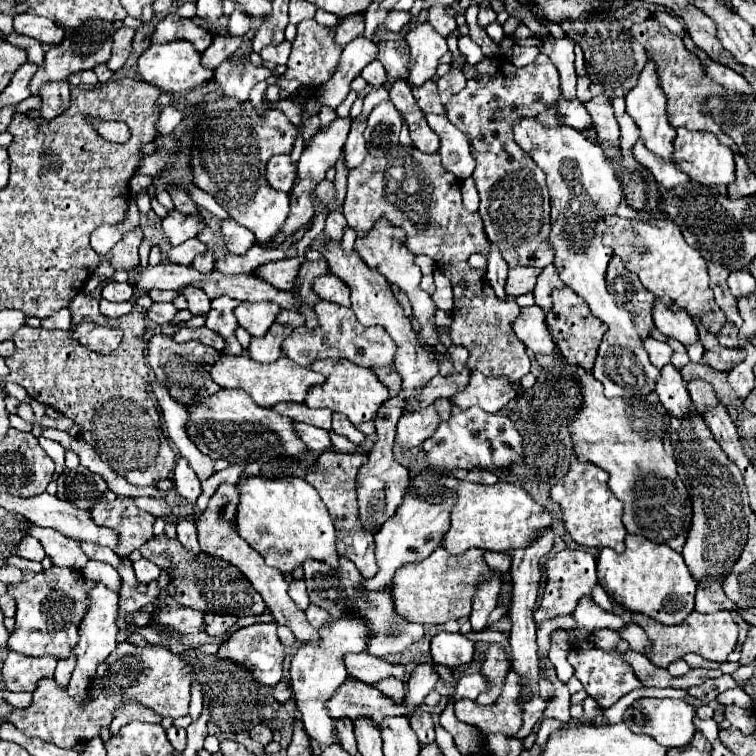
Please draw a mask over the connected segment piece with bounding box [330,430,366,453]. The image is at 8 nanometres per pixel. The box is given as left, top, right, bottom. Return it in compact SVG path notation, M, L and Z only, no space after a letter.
M330 430L330 439L331 439L332 445L339 451L347 452L347 453L354 453L354 452L365 453L366 452L360 445L353 444L345 437L335 434L333 430Z

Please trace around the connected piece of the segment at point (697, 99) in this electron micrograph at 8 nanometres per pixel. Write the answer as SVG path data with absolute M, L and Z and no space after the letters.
M649 18L641 24L633 24L631 28L631 36L643 44L643 48L647 50L647 54L651 56L651 60L655 60L659 64L659 80L661 80L661 88L667 94L667 114L669 114L669 122L673 128L687 128L687 130L703 130L703 132L711 132L719 138L721 144L729 146L733 152L737 152L735 142L725 136L721 132L721 128L701 112L703 108L703 98L707 98L709 94L723 94L723 88L719 84L715 84L711 78L707 78L707 74L701 68L701 62L695 54L691 54L689 50L685 50L681 36L671 34L663 24L659 24L655 18Z

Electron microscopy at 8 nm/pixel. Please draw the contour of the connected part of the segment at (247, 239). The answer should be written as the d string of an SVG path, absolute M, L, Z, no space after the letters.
M227 224L227 250L231 254L243 256L253 244L255 244L255 234L251 234L251 230Z

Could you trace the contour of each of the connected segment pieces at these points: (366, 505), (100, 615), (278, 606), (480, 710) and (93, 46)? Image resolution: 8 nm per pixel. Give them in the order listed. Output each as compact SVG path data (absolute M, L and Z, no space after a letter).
M379 408L375 426L377 426L377 442L369 454L369 462L359 470L357 476L357 496L359 496L359 514L365 530L379 530L383 526L385 518L385 478L405 478L405 468L393 460L393 440L395 440L395 428L397 420L401 418L401 408Z
M99 582L91 590L91 606L87 608L87 614L85 614L85 618L81 622L81 628L79 628L81 638L79 638L79 644L75 646L77 664L75 664L75 670L73 670L73 676L71 676L71 684L67 688L67 694L75 702L79 702L79 704L87 702L87 690L91 688L91 678L95 678L95 670L97 670L99 662L105 662L107 656L117 646L117 642L115 642L117 632L119 632L119 628L115 624L115 618L117 618L117 600L119 600L119 594L109 590L107 586L103 586Z
M221 484L217 488L217 492L213 494L213 498L209 500L207 509L200 512L196 506L194 506L193 518L195 518L195 526L197 532L199 532L199 544L201 544L201 550L211 554L211 556L217 556L217 558L223 558L227 562L231 562L233 566L237 566L245 578L255 586L255 590L263 596L269 612L275 616L277 624L285 624L291 628L291 632L295 634L295 638L301 642L301 644L317 644L319 642L319 634L315 628L309 626L307 618L305 618L305 612L299 610L295 606L295 602L291 600L291 596L287 594L287 582L283 578L283 574L271 566L265 564L265 560L259 556L259 552L255 552L239 534L237 534L237 526L235 526L235 515L237 511L239 500L237 500L237 490L235 486L231 484Z
M511 670L499 702L491 706L477 706L473 700L459 700L455 702L455 714L465 724L477 726L483 734L501 732L511 736L521 728L521 708L517 702L521 688L521 678Z
M93 18L91 22L83 22L83 26L79 26L79 30L69 30L67 38L61 44L47 50L45 66L37 70L37 74L35 74L35 78L31 82L31 94L39 94L39 88L45 82L67 80L67 76L73 74L73 72L93 70L97 64L107 62L107 58L111 56L113 32L115 32L113 22L107 22L107 20L101 20L101 18Z

